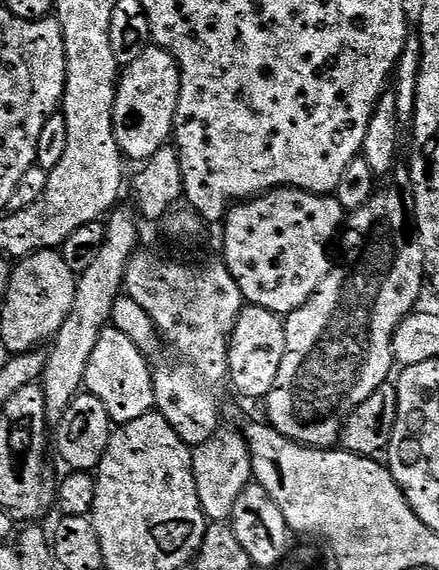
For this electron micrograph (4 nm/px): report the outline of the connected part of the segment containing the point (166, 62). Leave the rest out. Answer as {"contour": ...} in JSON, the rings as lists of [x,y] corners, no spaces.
{"contour":[[[150,48],[127,63],[116,92],[116,143],[127,159],[143,163],[173,141],[182,105],[181,83],[180,66],[169,50]]]}

